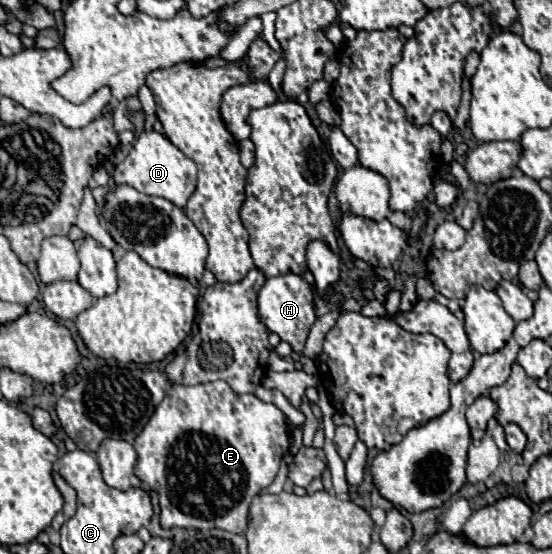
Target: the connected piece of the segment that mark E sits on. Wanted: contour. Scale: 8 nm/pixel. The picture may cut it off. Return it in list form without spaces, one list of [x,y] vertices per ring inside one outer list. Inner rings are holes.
[[[226,382],[208,384],[172,384],[162,404],[134,440],[138,452],[136,476],[158,494],[160,526],[162,528],[220,528],[234,534],[244,534],[248,528],[246,516],[252,498],[270,486],[278,474],[282,456],[290,448],[290,430],[286,416],[274,404],[258,400],[254,394],[236,394]]]

